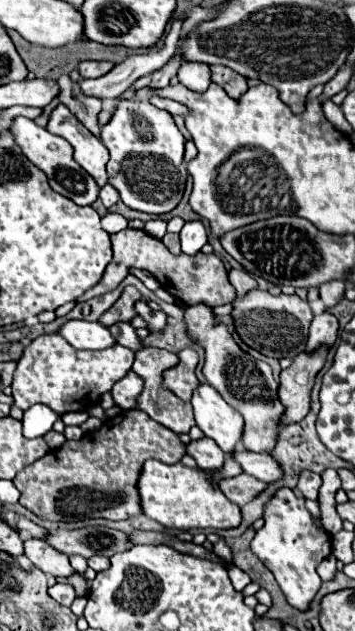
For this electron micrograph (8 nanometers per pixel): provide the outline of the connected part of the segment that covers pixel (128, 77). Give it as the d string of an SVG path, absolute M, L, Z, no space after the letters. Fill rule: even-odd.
M175 21L171 25L171 31L165 37L165 47L161 51L153 51L153 53L145 53L145 55L131 55L123 63L115 65L107 75L101 75L97 79L79 81L83 95L109 97L109 99L121 97L127 91L127 87L131 87L139 77L157 71L159 67L163 67L169 61L169 57L177 49L179 31L181 31L181 21Z

